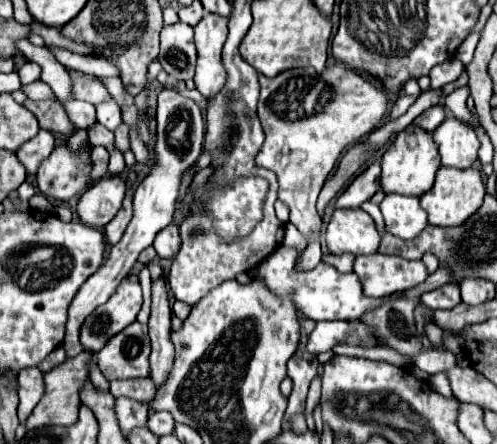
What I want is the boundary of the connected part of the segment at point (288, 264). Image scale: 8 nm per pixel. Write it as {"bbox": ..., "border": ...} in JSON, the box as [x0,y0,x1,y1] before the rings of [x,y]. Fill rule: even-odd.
{"bbox":[256,246,382,320],"border":[[[280,246],[264,264],[260,264],[256,278],[266,284],[276,296],[288,296],[298,312],[302,312],[306,318],[312,320],[356,320],[366,310],[376,308],[382,300],[374,300],[362,294],[362,286],[358,282],[358,276],[354,272],[342,274],[330,264],[318,264],[314,270],[298,274],[292,264],[292,248]]]}

